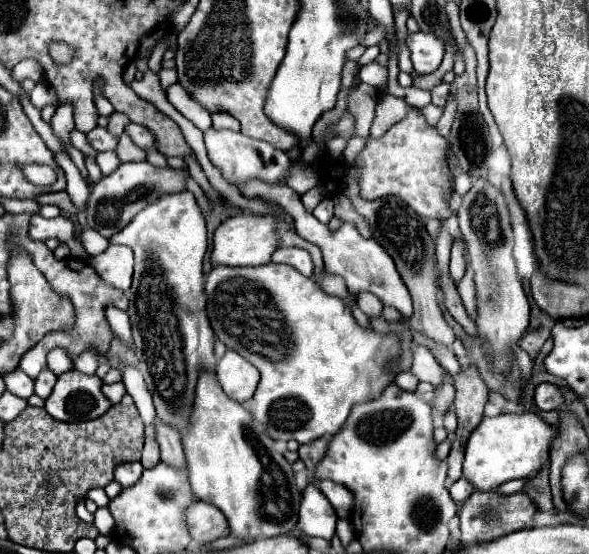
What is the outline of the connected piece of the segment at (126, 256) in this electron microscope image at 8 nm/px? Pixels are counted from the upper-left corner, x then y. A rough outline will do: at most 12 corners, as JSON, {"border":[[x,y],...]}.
{"border":[[111,244],[93,258],[107,284],[127,292],[133,276],[133,252]]}

